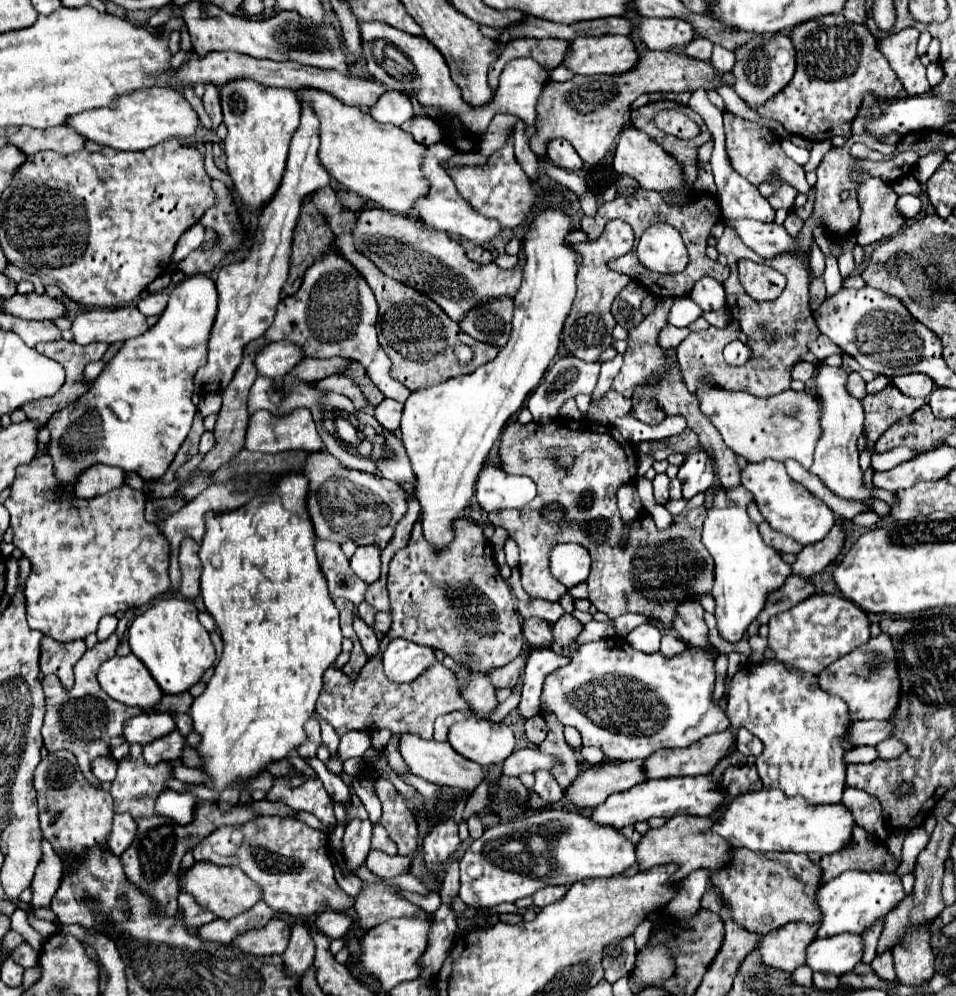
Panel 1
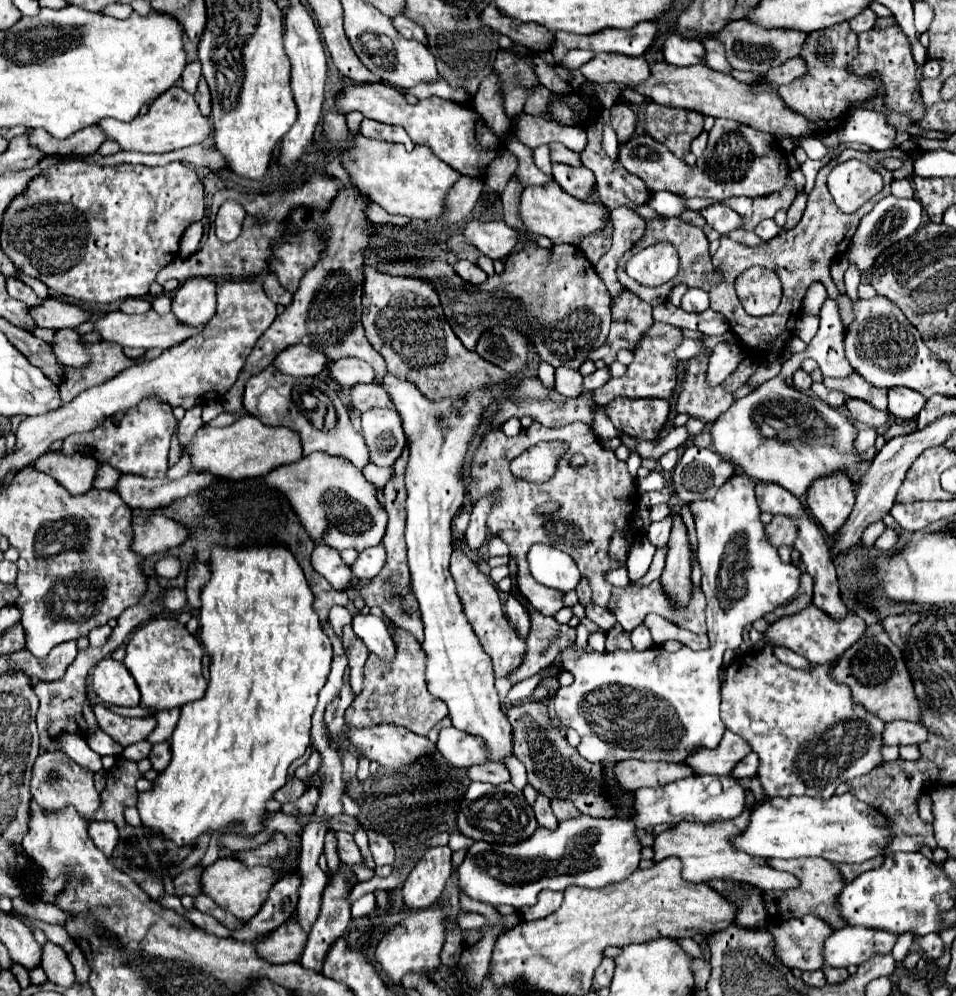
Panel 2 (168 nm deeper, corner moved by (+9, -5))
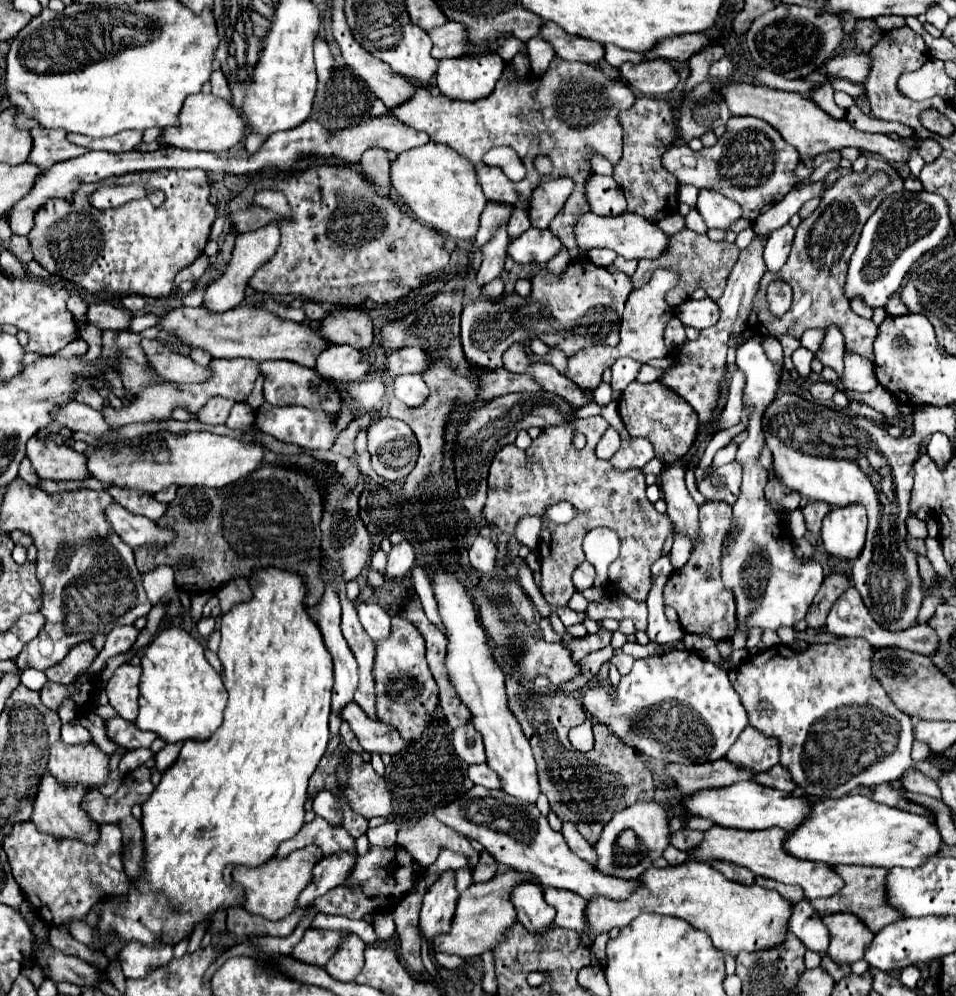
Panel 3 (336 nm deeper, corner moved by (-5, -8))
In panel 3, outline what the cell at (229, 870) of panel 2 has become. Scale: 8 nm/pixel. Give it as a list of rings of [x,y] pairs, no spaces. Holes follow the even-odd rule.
[[[308,845],[304,849],[292,851],[288,857],[282,857],[282,859],[276,857],[276,859],[268,861],[268,865],[262,865],[262,869],[248,869],[242,865],[234,867],[232,879],[238,881],[240,885],[244,885],[244,889],[246,889],[244,909],[254,915],[272,919],[272,921],[288,917],[298,905],[298,897],[300,897],[302,889],[306,889],[308,881],[312,881],[312,869],[322,857],[324,855],[322,855],[320,847]]]

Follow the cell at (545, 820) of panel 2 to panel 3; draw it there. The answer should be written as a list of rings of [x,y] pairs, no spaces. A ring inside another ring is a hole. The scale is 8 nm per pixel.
[[[564,825],[564,827],[562,827],[562,835],[564,835],[568,847],[570,847],[578,857],[582,857],[584,861],[596,865],[596,861],[598,861],[596,851],[594,851],[592,845],[590,845],[590,843],[588,843],[580,833],[578,833],[576,825]]]

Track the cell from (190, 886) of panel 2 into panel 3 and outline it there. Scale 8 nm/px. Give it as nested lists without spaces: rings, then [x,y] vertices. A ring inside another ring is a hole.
[[[126,945],[120,951],[122,973],[126,979],[144,979],[150,971],[168,965],[174,949],[144,949],[144,945]]]

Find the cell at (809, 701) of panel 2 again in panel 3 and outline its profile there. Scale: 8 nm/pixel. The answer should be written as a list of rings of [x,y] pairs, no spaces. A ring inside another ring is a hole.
[[[840,637],[832,643],[814,643],[804,653],[786,645],[774,645],[750,657],[736,669],[734,689],[748,711],[750,725],[764,735],[780,741],[780,763],[788,767],[794,783],[806,791],[808,797],[844,797],[858,785],[878,785],[896,781],[912,767],[912,721],[900,711],[880,681],[872,675],[874,647],[866,639]]]

